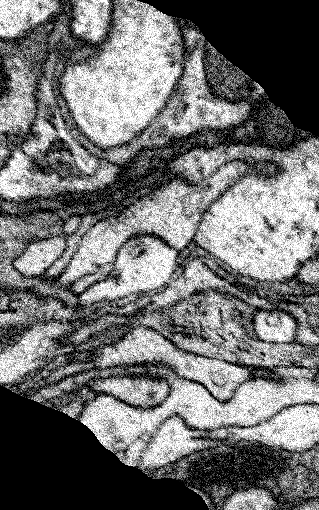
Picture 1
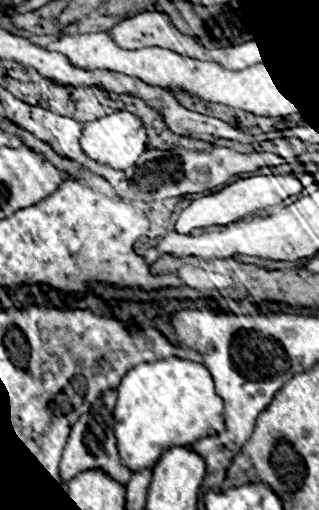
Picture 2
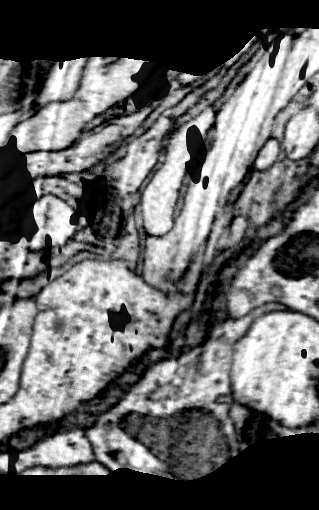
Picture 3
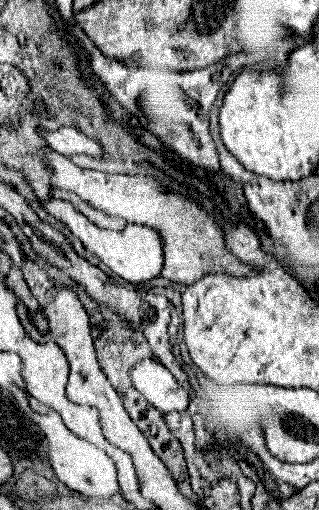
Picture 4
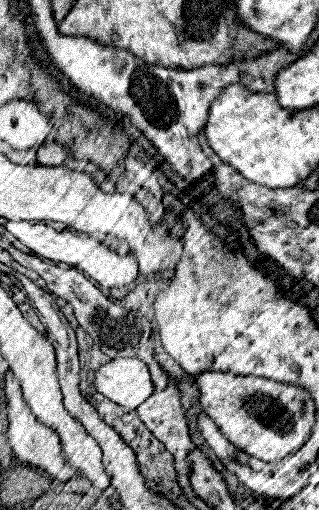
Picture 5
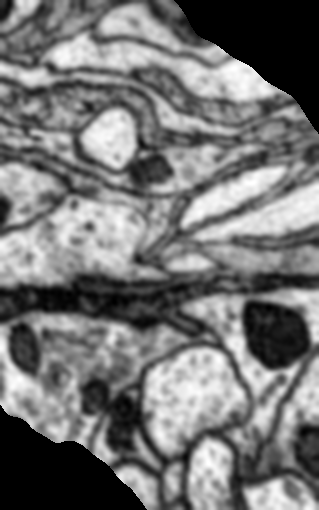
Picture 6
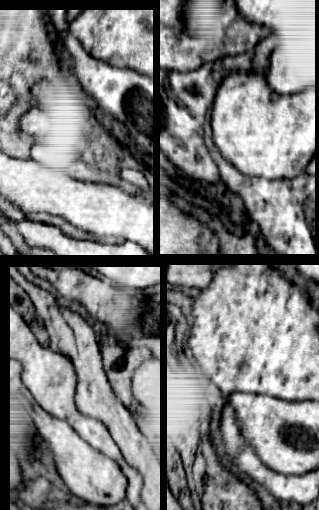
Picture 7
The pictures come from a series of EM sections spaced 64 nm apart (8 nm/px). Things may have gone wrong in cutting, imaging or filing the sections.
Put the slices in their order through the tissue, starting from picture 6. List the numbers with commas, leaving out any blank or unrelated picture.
6, 2, 5, 3, 7, 4, 1

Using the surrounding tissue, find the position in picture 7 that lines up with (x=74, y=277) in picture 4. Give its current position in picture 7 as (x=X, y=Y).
(x=81, y=287)

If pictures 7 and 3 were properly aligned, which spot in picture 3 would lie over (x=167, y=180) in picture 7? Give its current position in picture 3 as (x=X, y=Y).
(x=230, y=263)

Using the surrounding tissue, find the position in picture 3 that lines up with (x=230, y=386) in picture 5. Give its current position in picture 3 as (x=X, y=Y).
(x=24, y=320)

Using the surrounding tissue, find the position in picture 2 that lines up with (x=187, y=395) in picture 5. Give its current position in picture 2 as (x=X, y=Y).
(x=43, y=164)

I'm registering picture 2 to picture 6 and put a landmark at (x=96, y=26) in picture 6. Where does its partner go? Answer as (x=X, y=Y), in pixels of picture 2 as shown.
(x=127, y=25)

